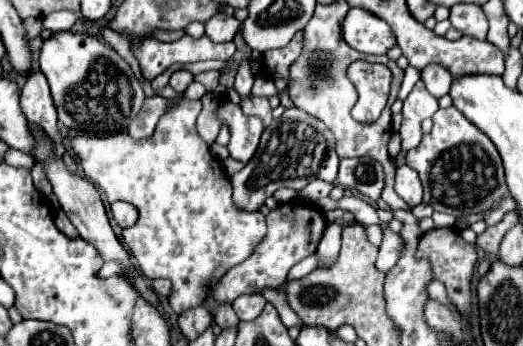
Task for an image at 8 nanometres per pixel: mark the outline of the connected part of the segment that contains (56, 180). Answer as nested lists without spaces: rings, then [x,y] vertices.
[[[30,125],[30,131],[32,131],[32,137],[34,137],[34,149],[32,149],[32,157],[36,163],[40,163],[46,171],[46,177],[54,189],[54,195],[58,197],[60,201],[60,207],[62,211],[68,215],[68,219],[72,221],[72,225],[78,229],[78,233],[90,241],[98,251],[100,255],[110,261],[110,259],[116,259],[124,265],[124,277],[128,277],[128,269],[132,269],[132,261],[130,261],[130,255],[126,253],[126,249],[122,247],[122,243],[116,239],[112,227],[110,227],[110,221],[108,221],[108,215],[106,215],[106,209],[104,209],[104,203],[100,199],[100,193],[98,189],[94,187],[92,181],[88,181],[86,177],[80,177],[80,175],[74,175],[68,171],[66,163],[62,161],[62,157],[56,157],[54,153],[54,145],[50,141],[50,137],[36,125]]]

